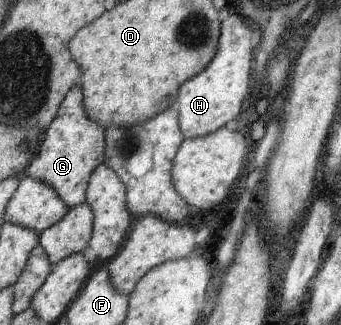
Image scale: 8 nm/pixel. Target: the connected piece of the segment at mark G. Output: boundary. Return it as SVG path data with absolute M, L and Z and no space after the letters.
M78 82L64 99L59 108L59 116L47 128L44 142L40 145L40 154L36 155L36 160L25 170L25 175L54 187L70 210L87 202L87 188L92 173L105 164L106 150L106 129L88 116L83 88Z

